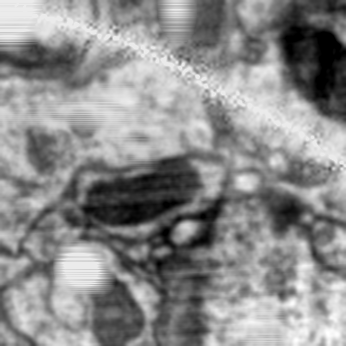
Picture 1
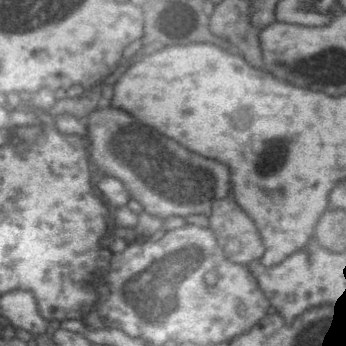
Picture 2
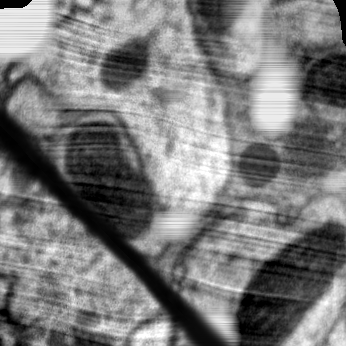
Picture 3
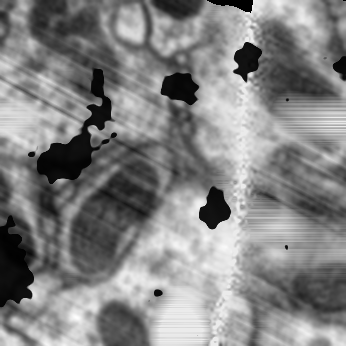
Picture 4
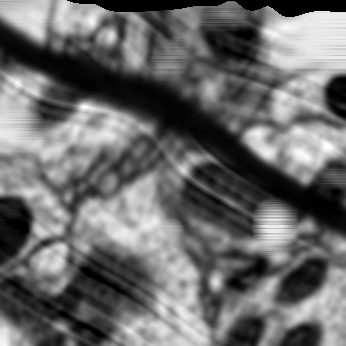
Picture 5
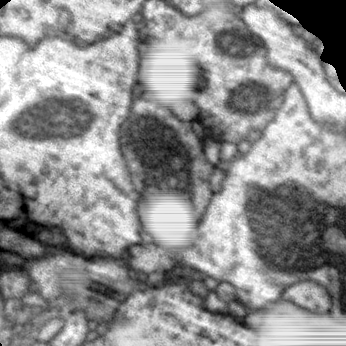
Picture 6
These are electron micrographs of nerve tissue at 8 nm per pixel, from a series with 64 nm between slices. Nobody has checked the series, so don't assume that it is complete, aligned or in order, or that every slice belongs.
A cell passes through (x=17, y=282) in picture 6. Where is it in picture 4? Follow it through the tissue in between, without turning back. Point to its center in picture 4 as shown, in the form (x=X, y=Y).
(x=270, y=257)

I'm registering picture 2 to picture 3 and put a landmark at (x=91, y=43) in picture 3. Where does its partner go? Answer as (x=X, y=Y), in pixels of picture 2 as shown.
(x=299, y=187)

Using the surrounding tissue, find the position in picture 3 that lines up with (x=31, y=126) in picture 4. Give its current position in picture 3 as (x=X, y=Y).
(x=57, y=234)

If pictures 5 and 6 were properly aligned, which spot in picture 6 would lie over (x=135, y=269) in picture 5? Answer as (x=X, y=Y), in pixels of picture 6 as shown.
(x=267, y=222)

